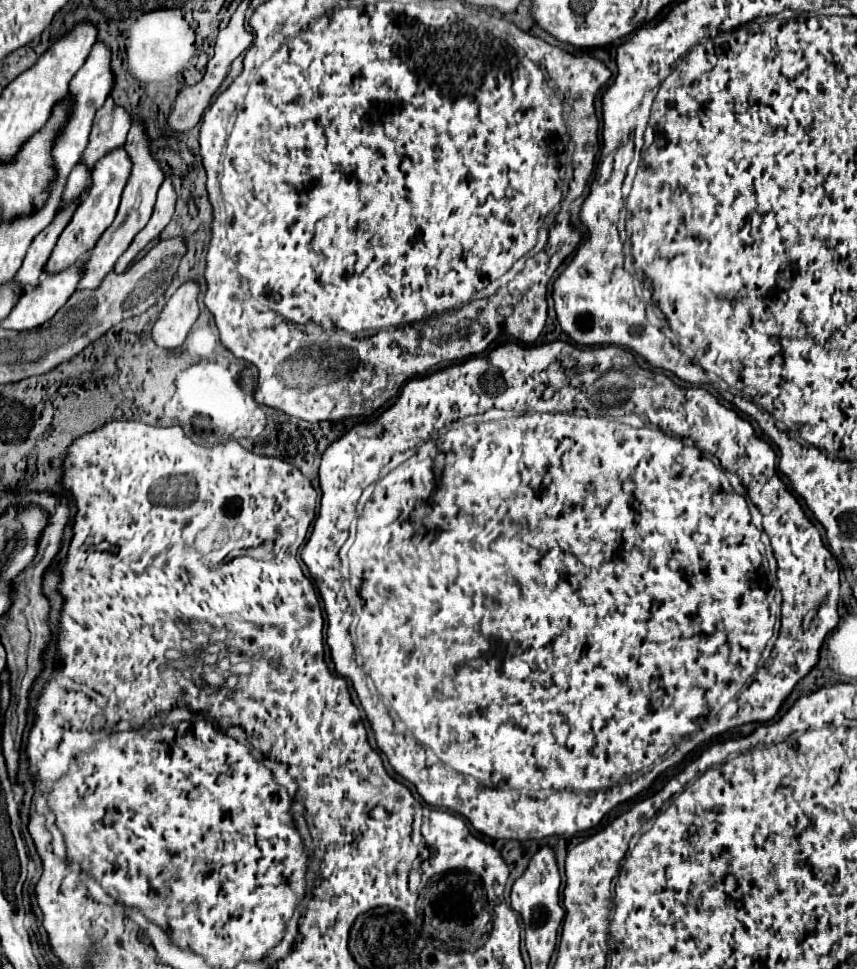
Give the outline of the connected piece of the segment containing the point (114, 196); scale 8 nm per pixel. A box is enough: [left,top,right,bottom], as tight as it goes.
[46,146,132,274]

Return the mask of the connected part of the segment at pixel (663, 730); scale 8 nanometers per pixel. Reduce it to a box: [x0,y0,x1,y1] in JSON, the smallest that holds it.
[302,342,840,840]

